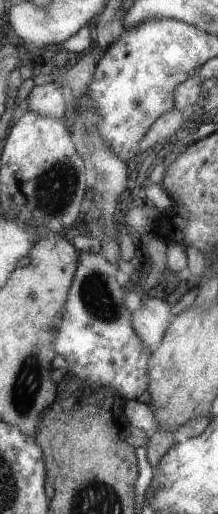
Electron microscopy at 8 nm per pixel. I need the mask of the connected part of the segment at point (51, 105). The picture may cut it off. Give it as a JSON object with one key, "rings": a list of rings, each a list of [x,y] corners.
{"rings":[[[47,84],[34,86],[28,98],[28,110],[38,113],[40,116],[62,119],[67,106],[62,98],[60,84]]]}

